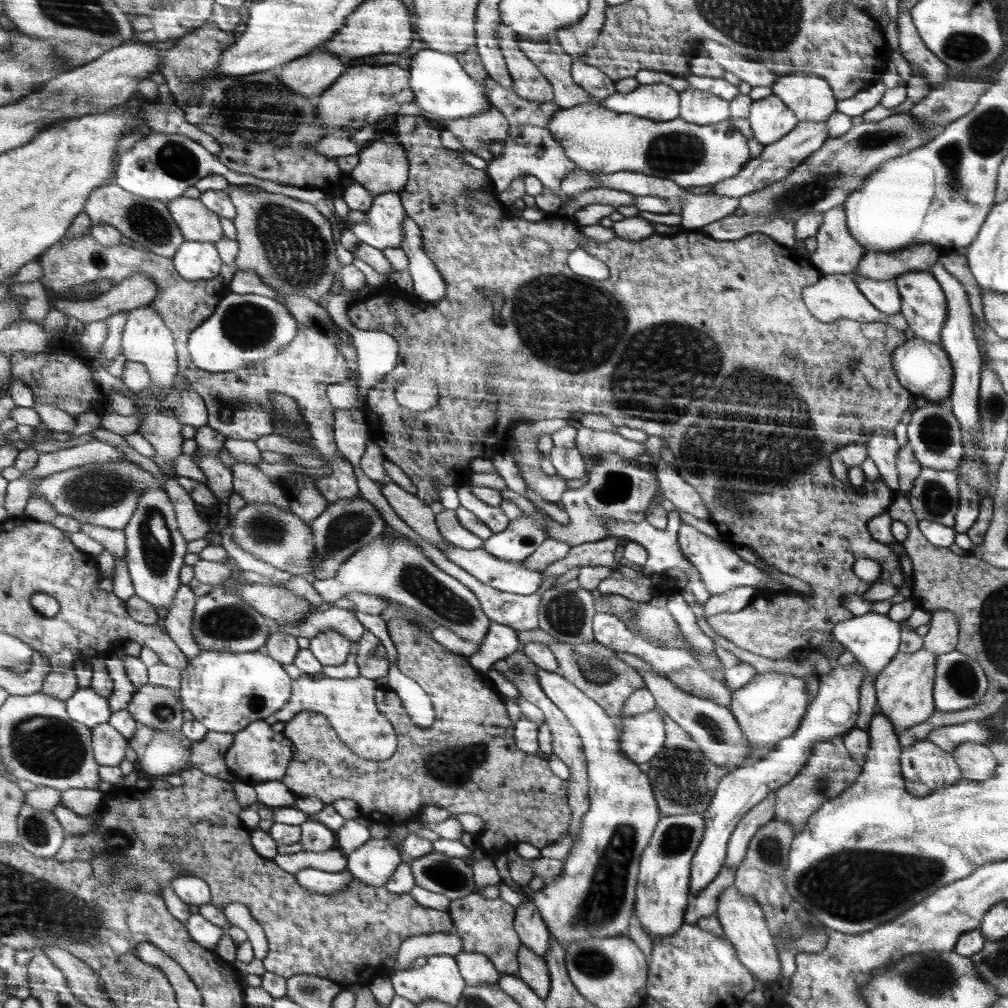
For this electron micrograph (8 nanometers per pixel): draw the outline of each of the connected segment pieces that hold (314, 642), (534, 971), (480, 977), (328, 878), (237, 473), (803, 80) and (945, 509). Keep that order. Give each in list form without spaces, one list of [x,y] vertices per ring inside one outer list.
[[[330,629],[310,639],[308,649],[323,666],[339,666],[348,659],[351,642]]]
[[[520,945],[518,952],[519,972],[516,974],[544,999],[551,990],[551,975],[544,956],[536,954],[530,947]]]
[[[462,951],[455,956],[455,959],[459,966],[460,974],[467,985],[496,984],[502,975],[486,955]]]
[[[303,868],[295,877],[300,886],[316,894],[338,894],[357,878],[350,872],[324,872],[317,868]]]
[[[239,461],[230,469],[234,472],[234,491],[239,493],[247,504],[275,504],[282,510],[290,510],[290,503],[277,482],[260,472],[254,464]]]
[[[781,74],[772,84],[774,95],[795,111],[800,121],[826,121],[836,112],[837,100],[825,78],[815,74]]]
[[[923,467],[908,492],[915,517],[953,527],[959,509],[957,484],[957,471]]]

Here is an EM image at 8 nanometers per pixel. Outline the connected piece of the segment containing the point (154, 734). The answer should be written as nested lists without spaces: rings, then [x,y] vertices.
[[[139,723],[137,733],[130,739],[131,747],[140,754],[139,770],[142,775],[161,778],[182,772],[192,767],[191,755],[195,741],[188,738],[182,731],[168,732],[158,730]]]

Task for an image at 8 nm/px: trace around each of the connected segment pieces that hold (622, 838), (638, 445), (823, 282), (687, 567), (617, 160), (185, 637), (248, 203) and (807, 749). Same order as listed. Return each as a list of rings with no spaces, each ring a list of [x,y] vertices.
[[[538,669],[537,679],[546,697],[558,705],[581,738],[587,761],[590,806],[589,811],[583,816],[581,831],[573,841],[570,854],[564,859],[565,863],[559,878],[554,882],[546,882],[542,890],[529,893],[530,902],[534,902],[537,911],[543,916],[551,937],[558,939],[564,946],[592,937],[626,936],[630,916],[635,911],[634,892],[637,892],[636,876],[639,876],[640,854],[644,848],[647,848],[646,844],[660,820],[659,806],[656,806],[654,800],[654,787],[651,785],[650,776],[641,772],[639,766],[619,749],[618,723],[596,703],[596,700],[588,698],[574,684],[555,672]]]
[[[586,428],[577,430],[575,447],[582,453],[586,471],[582,478],[566,479],[568,490],[578,490],[586,484],[589,470],[596,466],[595,460],[602,453],[616,453],[629,460],[646,454],[644,443],[628,440],[613,432],[598,432]]]
[[[826,275],[820,278],[819,282],[812,286],[808,286],[803,290],[803,301],[807,305],[807,309],[811,311],[820,322],[834,322],[839,318],[849,318],[850,320],[871,323],[883,322],[890,326],[905,331],[908,328],[907,320],[901,313],[886,314],[878,310],[862,293],[858,290],[851,275]]]
[[[677,509],[671,510],[667,513],[667,527],[666,530],[658,530],[655,526],[652,526],[649,521],[644,518],[640,522],[620,522],[615,518],[607,518],[605,525],[609,536],[614,535],[615,537],[624,537],[626,540],[637,542],[641,544],[646,550],[650,557],[648,571],[652,573],[663,572],[669,568],[679,568],[685,572],[688,580],[689,591],[694,595],[694,598],[700,603],[704,604],[710,597],[709,590],[706,590],[704,583],[702,582],[700,573],[696,570],[696,567],[683,555],[680,550],[677,534],[680,528],[682,520]]]
[[[592,103],[558,109],[554,114],[548,126],[552,137],[562,144],[568,159],[592,173],[640,172],[698,190],[736,177],[751,160],[748,139],[734,128],[731,118],[705,125],[686,122],[683,118],[662,122],[620,114]]]
[[[184,584],[179,590],[172,608],[162,606],[156,612],[160,614],[160,618],[165,619],[166,628],[170,637],[174,639],[180,649],[189,657],[190,660],[198,658],[203,654],[200,648],[200,642],[194,636],[194,616],[196,614],[197,602],[199,596],[194,592],[188,584]]]
[[[230,184],[228,192],[233,198],[239,211],[239,217],[235,224],[239,230],[239,243],[241,244],[241,253],[239,254],[237,264],[242,270],[251,270],[258,274],[258,278],[268,284],[268,287],[274,288],[280,292],[280,297],[298,294],[306,296],[314,302],[322,304],[326,302],[332,292],[336,275],[340,268],[336,254],[336,244],[332,238],[330,222],[308,202],[298,201],[284,194],[270,194],[270,192],[248,192],[241,186]]]
[[[856,660],[852,665],[843,661],[829,674],[820,677],[816,698],[809,704],[807,714],[803,717],[795,733],[784,741],[780,741],[777,748],[764,756],[762,761],[744,767],[739,766],[739,769],[733,770],[719,782],[717,792],[709,804],[709,808],[703,812],[705,834],[695,853],[694,860],[691,862],[690,899],[707,888],[722,872],[731,834],[734,832],[735,826],[746,816],[748,810],[758,805],[772,791],[776,792],[778,788],[794,780],[808,762],[808,758],[811,757],[816,743],[830,740],[838,735],[843,736],[855,728],[859,713],[858,704],[862,682],[867,670],[868,668]]]

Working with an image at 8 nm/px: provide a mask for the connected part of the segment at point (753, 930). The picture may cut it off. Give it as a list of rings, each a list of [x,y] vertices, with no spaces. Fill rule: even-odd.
[[[733,885],[728,887],[719,897],[714,913],[723,928],[724,937],[735,947],[740,962],[746,965],[747,969],[752,971],[752,974],[756,975],[759,983],[766,984],[778,980],[782,964],[778,962],[778,952],[776,952],[776,946],[774,946],[774,938],[770,936],[771,930],[768,930],[767,919],[763,914],[760,903],[756,903],[753,899],[740,894],[740,890]]]

